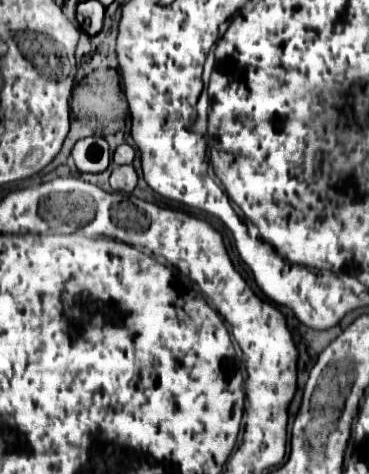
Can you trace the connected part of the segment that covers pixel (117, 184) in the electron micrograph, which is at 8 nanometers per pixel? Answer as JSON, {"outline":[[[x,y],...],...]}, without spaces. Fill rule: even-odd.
{"outline":[[[114,166],[110,186],[116,192],[132,192],[136,188],[136,170],[132,166]]]}

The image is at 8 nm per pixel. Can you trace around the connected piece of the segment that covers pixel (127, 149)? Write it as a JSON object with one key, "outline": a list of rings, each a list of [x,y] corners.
{"outline":[[[122,144],[114,152],[114,164],[132,164],[134,160],[134,148],[128,144]]]}

